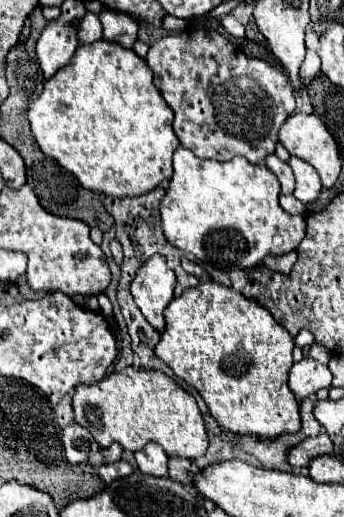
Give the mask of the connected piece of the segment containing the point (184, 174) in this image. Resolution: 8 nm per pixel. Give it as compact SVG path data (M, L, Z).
M179 146L173 154L173 170L175 172L169 180L169 186L159 206L161 228L165 238L173 246L193 254L203 264L221 268L225 272L231 272L235 268L253 268L253 266L259 266L263 258L269 254L279 256L289 250L295 250L301 238L305 238L303 216L291 216L281 210L279 180L269 168L251 164L243 156L235 156L233 160L227 160L227 162L201 160L187 148Z

